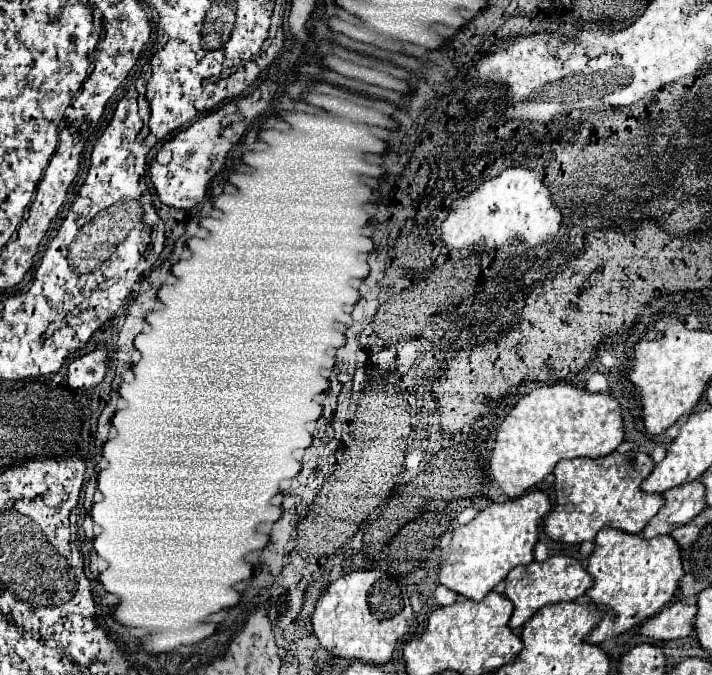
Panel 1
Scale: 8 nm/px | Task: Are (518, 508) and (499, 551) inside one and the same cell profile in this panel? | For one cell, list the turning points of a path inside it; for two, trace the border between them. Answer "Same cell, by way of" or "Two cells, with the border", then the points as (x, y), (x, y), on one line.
Same cell, by way of (514, 531)

